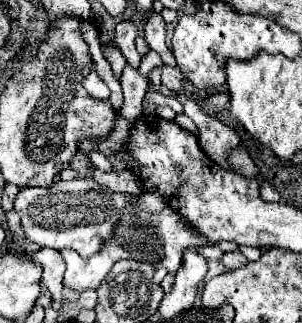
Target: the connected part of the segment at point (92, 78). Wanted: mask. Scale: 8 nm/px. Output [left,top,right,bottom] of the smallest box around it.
[83,71,111,101]

